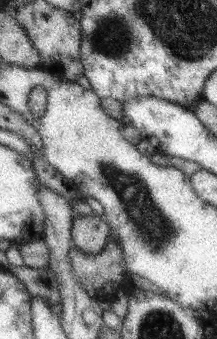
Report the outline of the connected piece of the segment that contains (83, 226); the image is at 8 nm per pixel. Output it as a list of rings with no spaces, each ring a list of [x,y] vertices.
[[[76,214],[72,219],[70,236],[72,244],[85,254],[99,254],[103,250],[105,243],[112,238],[109,225],[102,218],[81,214]]]

